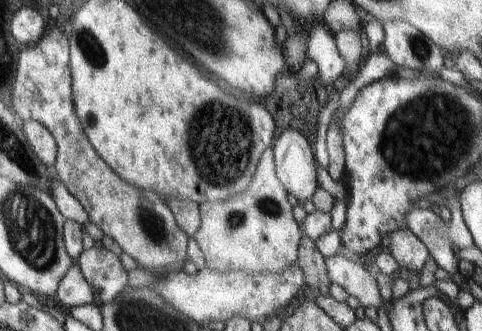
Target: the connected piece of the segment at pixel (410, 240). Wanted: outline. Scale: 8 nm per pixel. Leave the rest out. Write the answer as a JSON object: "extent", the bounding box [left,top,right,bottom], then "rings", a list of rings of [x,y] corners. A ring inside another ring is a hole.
{"extent":[388,228,430,274],"rings":[[[409,228],[395,230],[389,234],[389,238],[391,238],[391,244],[388,248],[398,265],[420,274],[430,255],[425,244]]]}

